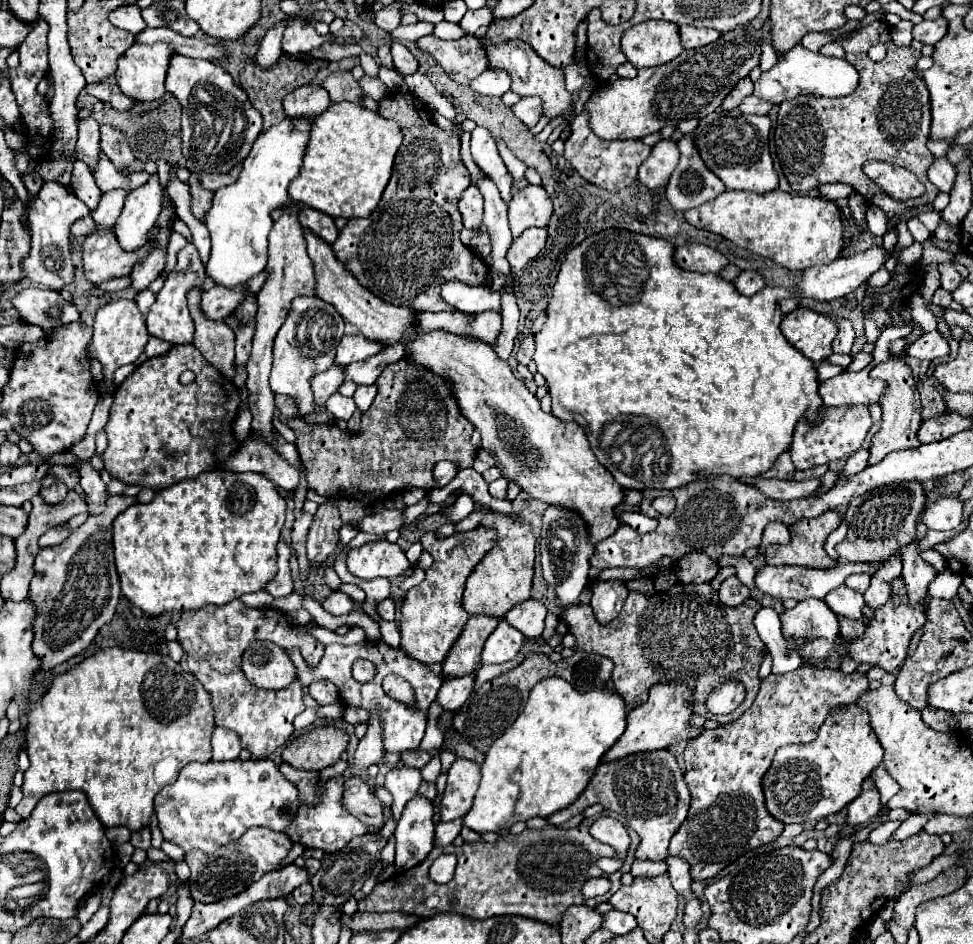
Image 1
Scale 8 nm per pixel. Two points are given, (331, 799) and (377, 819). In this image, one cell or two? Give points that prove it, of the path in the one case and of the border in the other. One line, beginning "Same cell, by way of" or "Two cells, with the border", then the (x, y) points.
Two cells, with the border (346, 779), (344, 785), (344, 792), (342, 795), (343, 806), (353, 816), (356, 816), (360, 821), (363, 821), (365, 824), (367, 824), (368, 831)

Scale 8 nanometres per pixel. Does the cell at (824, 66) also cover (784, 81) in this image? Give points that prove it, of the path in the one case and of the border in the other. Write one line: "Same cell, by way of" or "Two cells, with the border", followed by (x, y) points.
Same cell, by way of (785, 83)

